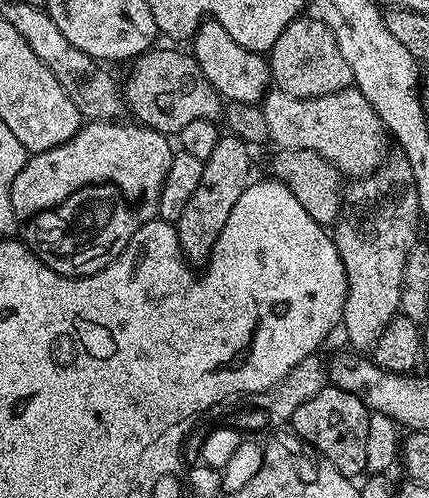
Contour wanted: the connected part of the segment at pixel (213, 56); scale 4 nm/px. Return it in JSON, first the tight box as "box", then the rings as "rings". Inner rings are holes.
{"box":[192,18,272,104],"rings":[[[205,18],[192,38],[192,56],[204,72],[205,78],[212,83],[220,97],[229,102],[259,104],[266,95],[272,78],[267,58],[263,54],[250,52],[240,47],[224,27],[214,18]]]}

